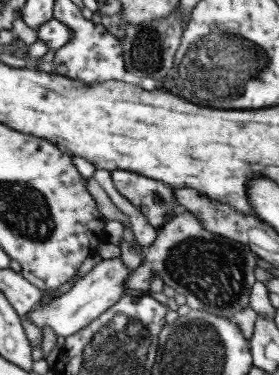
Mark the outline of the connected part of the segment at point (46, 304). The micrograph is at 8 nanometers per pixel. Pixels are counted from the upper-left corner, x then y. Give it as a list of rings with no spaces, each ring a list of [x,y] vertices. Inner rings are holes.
[[[121,258],[102,260],[92,271],[80,278],[66,294],[48,297],[34,307],[26,316],[30,316],[32,324],[38,328],[50,328],[56,336],[68,338],[78,330],[86,328],[90,322],[114,306],[125,295],[125,280],[129,269],[122,264]]]

